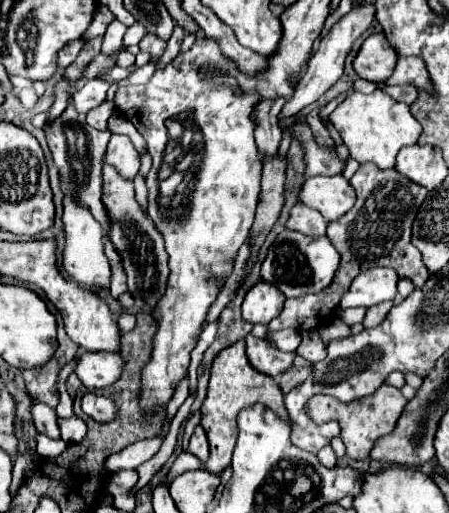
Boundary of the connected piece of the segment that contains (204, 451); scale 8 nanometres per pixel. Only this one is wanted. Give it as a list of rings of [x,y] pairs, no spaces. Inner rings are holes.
[[[200,425],[194,429],[194,435],[190,437],[188,451],[194,453],[202,463],[208,459],[208,437],[206,437],[206,433],[204,433],[204,429]]]

